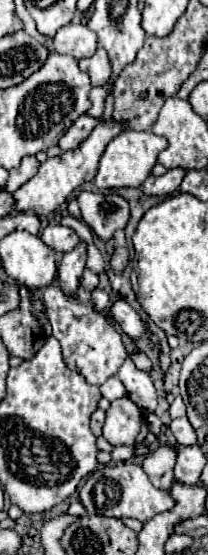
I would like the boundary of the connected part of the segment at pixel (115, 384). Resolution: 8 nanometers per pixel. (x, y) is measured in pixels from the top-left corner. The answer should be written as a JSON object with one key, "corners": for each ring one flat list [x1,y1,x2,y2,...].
{"corners":[[112,375,110,379,106,379,106,381,100,385,100,393,102,393,102,397,108,399,108,401,116,401,116,399,120,399,120,397,126,395,126,389,124,389,122,381,120,381,116,375]]}

